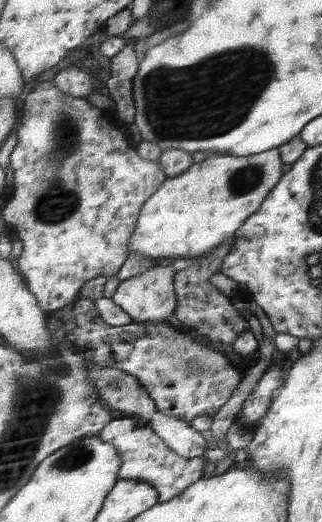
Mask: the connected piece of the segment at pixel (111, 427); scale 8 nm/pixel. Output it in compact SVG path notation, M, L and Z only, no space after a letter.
M138 416L114 419L98 434L98 438L103 442L112 442L118 448L123 460L120 478L151 483L162 495L160 502L174 500L205 478L206 456L186 458L179 455L158 435L153 426L149 423L141 426Z

